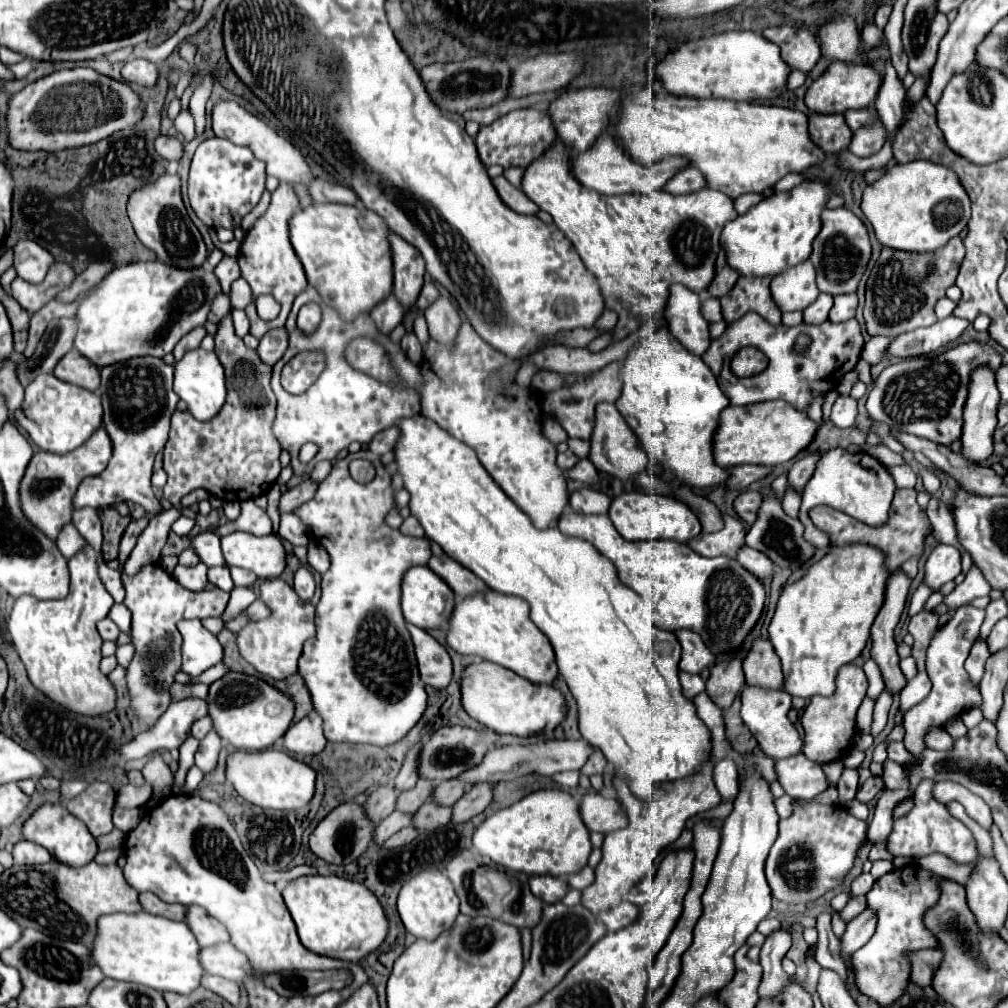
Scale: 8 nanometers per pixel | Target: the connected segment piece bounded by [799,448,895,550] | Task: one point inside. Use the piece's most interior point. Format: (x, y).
(848, 481)

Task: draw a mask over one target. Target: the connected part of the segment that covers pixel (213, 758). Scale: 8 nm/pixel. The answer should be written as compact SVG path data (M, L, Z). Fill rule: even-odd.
M211 730L199 744L199 750L195 754L195 766L201 768L201 772L211 772L213 766L217 764L217 754L223 746L223 740L219 738L219 734L215 734L215 730Z

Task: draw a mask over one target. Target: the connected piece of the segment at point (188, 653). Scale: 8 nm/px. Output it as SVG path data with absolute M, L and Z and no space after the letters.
M181 620L177 628L183 634L183 672L197 678L223 660L223 646L217 636L205 630L199 620Z

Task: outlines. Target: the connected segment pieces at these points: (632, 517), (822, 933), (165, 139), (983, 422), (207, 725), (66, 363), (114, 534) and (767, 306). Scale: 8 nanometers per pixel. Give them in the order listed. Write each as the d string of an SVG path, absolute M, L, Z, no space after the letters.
M623 492L621 496L613 498L609 508L609 518L615 524L617 532L625 540L675 540L675 542L687 542L693 538L693 534L701 532L701 524L693 510L667 496L659 494L645 494L645 492Z
M819 914L819 918L817 918L817 932L819 932L817 952L815 952L817 962L823 968L829 968L829 970L837 972L841 978L845 978L849 966L847 966L847 960L841 954L839 940L831 932L831 916L829 914Z
M159 136L155 140L155 150L169 162L179 162L183 156L183 142L177 136Z
M979 366L971 372L969 390L967 390L967 402L963 410L963 434L961 434L961 454L973 462L979 464L987 460L993 454L993 432L997 426L997 406L999 406L999 390L995 384L995 372L989 366Z
M205 716L205 718L201 718L199 722L195 722L195 726L193 726L193 730L191 730L191 736L195 736L197 740L201 740L211 728L213 728L211 716Z
M77 350L67 352L57 362L53 374L63 382L85 386L87 390L97 390L99 382L101 382L99 368L93 362L89 362L87 358L83 358L83 354L79 354Z
M101 508L99 516L103 522L103 558L109 562L119 556L119 540L131 522L131 516L119 516L113 508Z
M739 276L733 288L727 292L727 296L721 298L723 318L731 322L735 318L741 318L747 312L757 312L763 318L767 318L771 324L779 324L781 310L771 298L769 282L771 282L771 276L763 276L763 278Z

